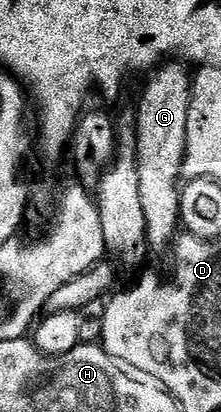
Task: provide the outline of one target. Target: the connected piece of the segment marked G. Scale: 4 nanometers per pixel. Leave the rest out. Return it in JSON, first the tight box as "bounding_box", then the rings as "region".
{"bounding_box":[135,62,193,249],"region":[[[165,62],[148,73],[141,101],[135,107],[137,117],[137,161],[139,162],[139,195],[143,202],[143,218],[147,220],[147,238],[150,249],[168,249],[179,232],[181,224],[181,188],[177,180],[182,179],[181,166],[187,150],[187,114],[193,97],[191,72],[184,63]]]}

